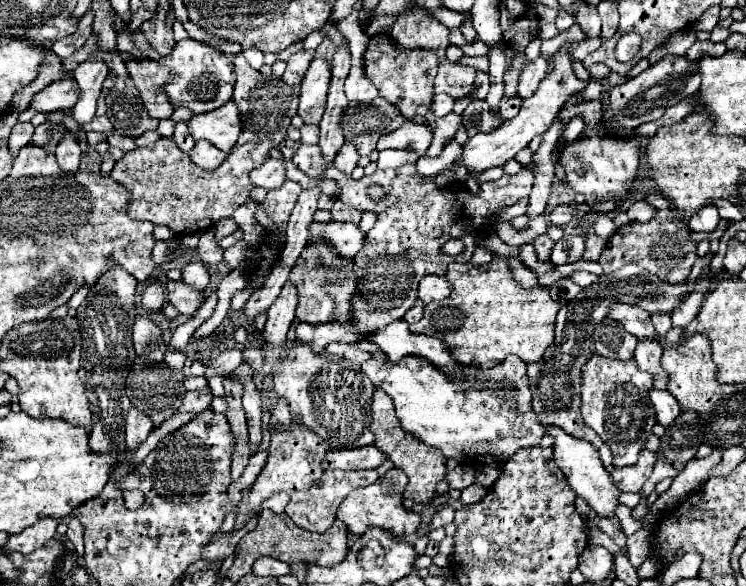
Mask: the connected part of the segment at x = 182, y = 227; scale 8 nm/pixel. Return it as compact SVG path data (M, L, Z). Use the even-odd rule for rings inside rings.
M316 50L296 52L288 60L284 78L272 82L268 82L268 78L254 70L242 54L236 54L232 62L236 70L236 88L232 102L238 104L246 128L242 130L242 136L234 146L234 152L228 154L228 158L222 162L218 170L202 170L190 160L188 154L184 154L190 152L196 144L184 122L176 124L176 132L172 136L176 144L170 138L160 138L154 144L128 152L122 160L116 162L110 176L122 186L126 186L126 190L132 194L128 208L130 218L148 220L152 224L164 224L178 236L196 234L206 228L212 228L222 218L232 218L234 210L250 200L254 184L250 182L248 174L260 164L264 164L268 158L268 150L278 148L278 144L284 140L286 128L290 126L290 120L296 116L300 82L314 54Z

